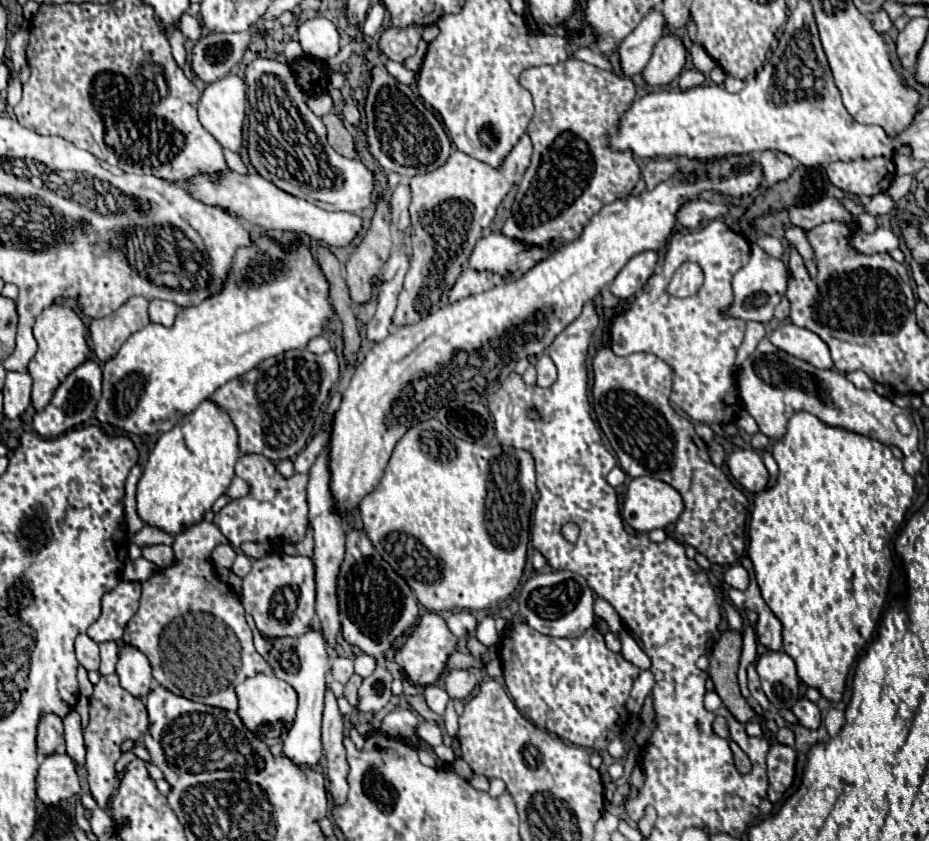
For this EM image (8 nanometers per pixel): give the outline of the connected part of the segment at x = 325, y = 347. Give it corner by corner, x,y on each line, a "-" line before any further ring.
318,336
314,339
311,339
309,343
307,343
307,347
305,347
307,351
311,351
311,353
325,353
325,351
329,351
329,341
327,341
323,336

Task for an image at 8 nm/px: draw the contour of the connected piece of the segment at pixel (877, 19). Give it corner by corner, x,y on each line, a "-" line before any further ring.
881,9
881,11
877,11
875,17
873,17
873,27
875,27
879,33
887,33
887,31
893,27
893,21
891,21
889,15

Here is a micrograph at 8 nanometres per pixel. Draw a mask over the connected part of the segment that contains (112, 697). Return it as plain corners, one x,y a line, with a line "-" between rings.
117,673
113,675
101,675
99,683
93,691
93,701
89,705
91,721
87,729
83,731
85,737
85,749
87,749
87,779
91,787
91,795
97,801
99,809
107,809
111,803
111,797
117,793
119,777
115,773
115,763
121,757
121,743
125,739
141,739
141,735
147,731
147,709
141,703
141,699
133,697
119,685

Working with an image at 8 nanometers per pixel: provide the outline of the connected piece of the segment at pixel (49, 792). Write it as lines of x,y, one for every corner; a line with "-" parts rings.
49,755
39,765
37,797
43,805
57,805
63,799
81,793
79,775
69,755

